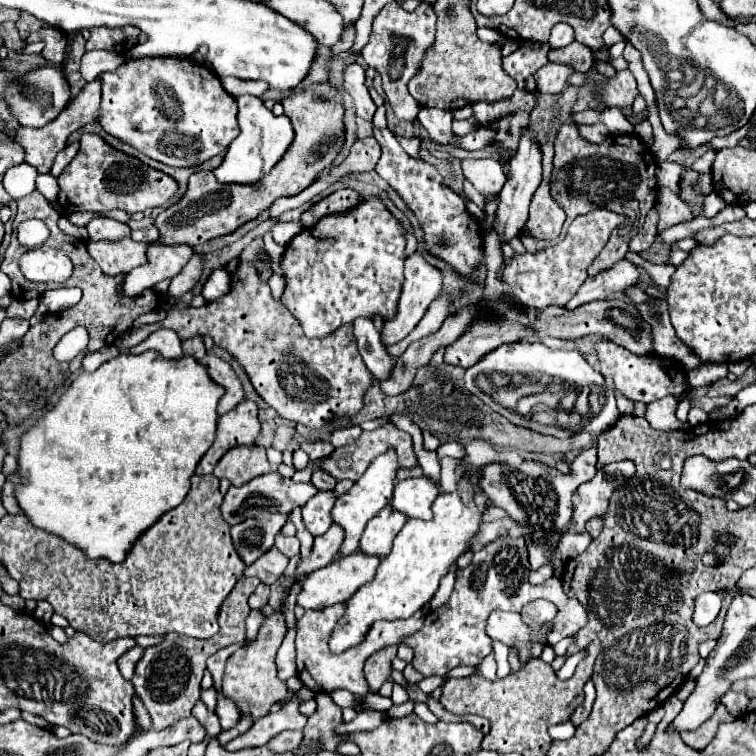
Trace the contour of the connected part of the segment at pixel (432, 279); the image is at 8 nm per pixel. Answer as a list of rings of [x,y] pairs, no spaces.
[[[418,252],[412,254],[410,258],[406,258],[406,264],[404,264],[404,286],[402,286],[400,302],[396,306],[396,318],[388,318],[388,322],[384,322],[384,330],[380,332],[380,340],[382,340],[384,348],[392,346],[392,342],[400,342],[400,338],[406,338],[414,330],[414,326],[426,314],[430,302],[438,296],[440,288],[442,288],[440,270],[430,266]]]

